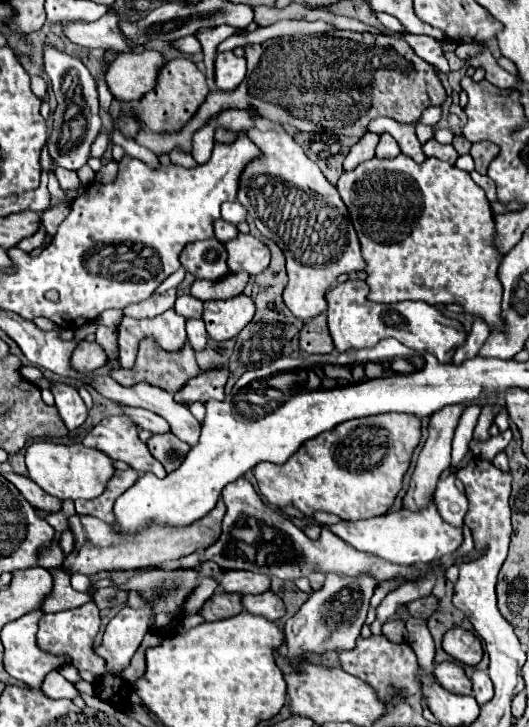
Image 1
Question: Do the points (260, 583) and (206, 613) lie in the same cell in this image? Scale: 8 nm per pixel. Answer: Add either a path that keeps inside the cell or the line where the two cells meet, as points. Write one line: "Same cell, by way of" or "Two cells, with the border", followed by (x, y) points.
Two cells, with the border (220, 590), (228, 594), (239, 594), (241, 597)

